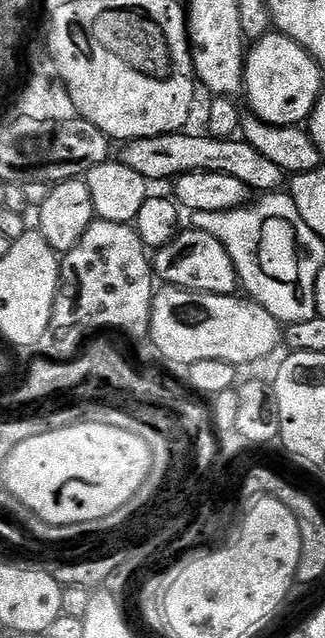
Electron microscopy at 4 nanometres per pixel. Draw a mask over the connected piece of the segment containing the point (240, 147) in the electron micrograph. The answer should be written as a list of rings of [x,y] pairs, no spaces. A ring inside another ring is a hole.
[[[178,132],[126,141],[122,145],[125,147],[119,154],[119,161],[127,168],[133,168],[135,172],[139,172],[139,176],[148,178],[153,184],[163,181],[164,178],[176,180],[183,174],[206,170],[223,176],[235,176],[235,180],[240,180],[248,190],[261,196],[280,191],[286,185],[287,175],[276,164],[271,164],[267,156],[259,156],[259,152],[255,152],[240,137],[204,136],[205,138],[200,138],[197,134],[189,133]]]

